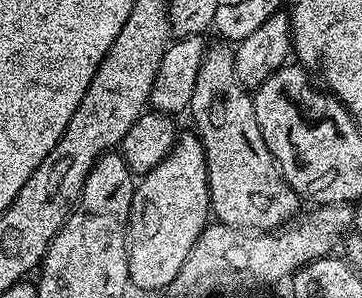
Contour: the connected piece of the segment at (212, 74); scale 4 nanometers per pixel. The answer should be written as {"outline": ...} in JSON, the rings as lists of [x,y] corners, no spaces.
{"outline":[[[216,39],[213,45],[211,43],[205,48],[188,109],[192,113],[191,128],[199,137],[206,155],[210,213],[219,224],[249,231],[271,231],[297,216],[301,198],[280,174],[276,160],[266,147],[266,139],[262,139],[262,127],[258,127],[258,115],[254,115],[252,93],[240,82],[236,73],[236,51],[227,40]]]}

